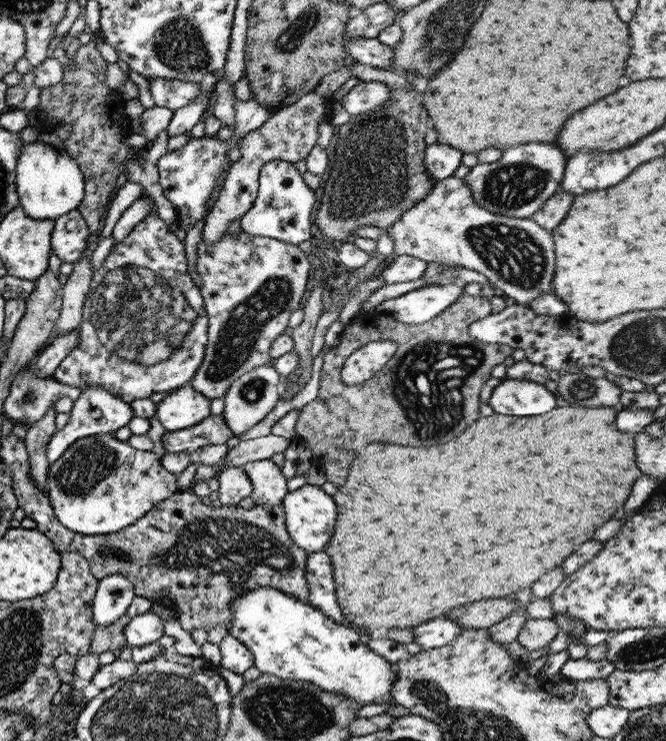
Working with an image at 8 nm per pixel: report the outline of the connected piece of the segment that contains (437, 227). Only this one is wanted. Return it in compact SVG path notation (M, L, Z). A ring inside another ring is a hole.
M450 176L436 181L430 194L407 210L407 212L386 233L394 239L393 256L410 255L428 262L440 262L446 266L458 264L471 271L483 274L489 284L500 294L514 298L521 305L544 294L552 293L552 280L556 272L555 244L552 233L536 224L534 218L511 218L494 214L478 205L472 199L472 189L464 179Z

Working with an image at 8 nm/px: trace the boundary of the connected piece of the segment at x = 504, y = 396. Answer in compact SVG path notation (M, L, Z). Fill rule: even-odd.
M502 380L490 396L490 406L506 416L536 416L556 408L558 397L543 384L527 380Z

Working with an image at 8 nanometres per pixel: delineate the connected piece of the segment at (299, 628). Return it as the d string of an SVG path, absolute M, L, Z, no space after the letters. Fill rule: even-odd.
M270 586L248 590L248 594L232 602L230 609L232 628L228 634L250 649L253 665L262 673L306 681L363 706L396 704L392 686L398 680L398 673L384 657L370 650L352 626L340 624L309 602Z

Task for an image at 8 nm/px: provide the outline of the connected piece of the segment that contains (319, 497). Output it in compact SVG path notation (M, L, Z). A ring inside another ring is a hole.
M306 484L295 492L288 492L282 500L285 510L285 523L291 539L306 553L321 552L326 549L337 518L337 506L333 496L324 493L321 487Z

